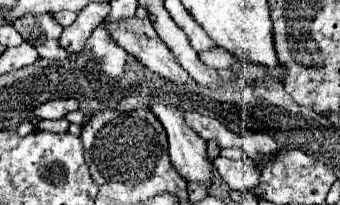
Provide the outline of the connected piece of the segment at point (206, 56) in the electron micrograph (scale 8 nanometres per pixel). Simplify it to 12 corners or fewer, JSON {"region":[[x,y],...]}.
{"region":[[221,47],[199,53],[213,69],[235,69],[235,57]]}

